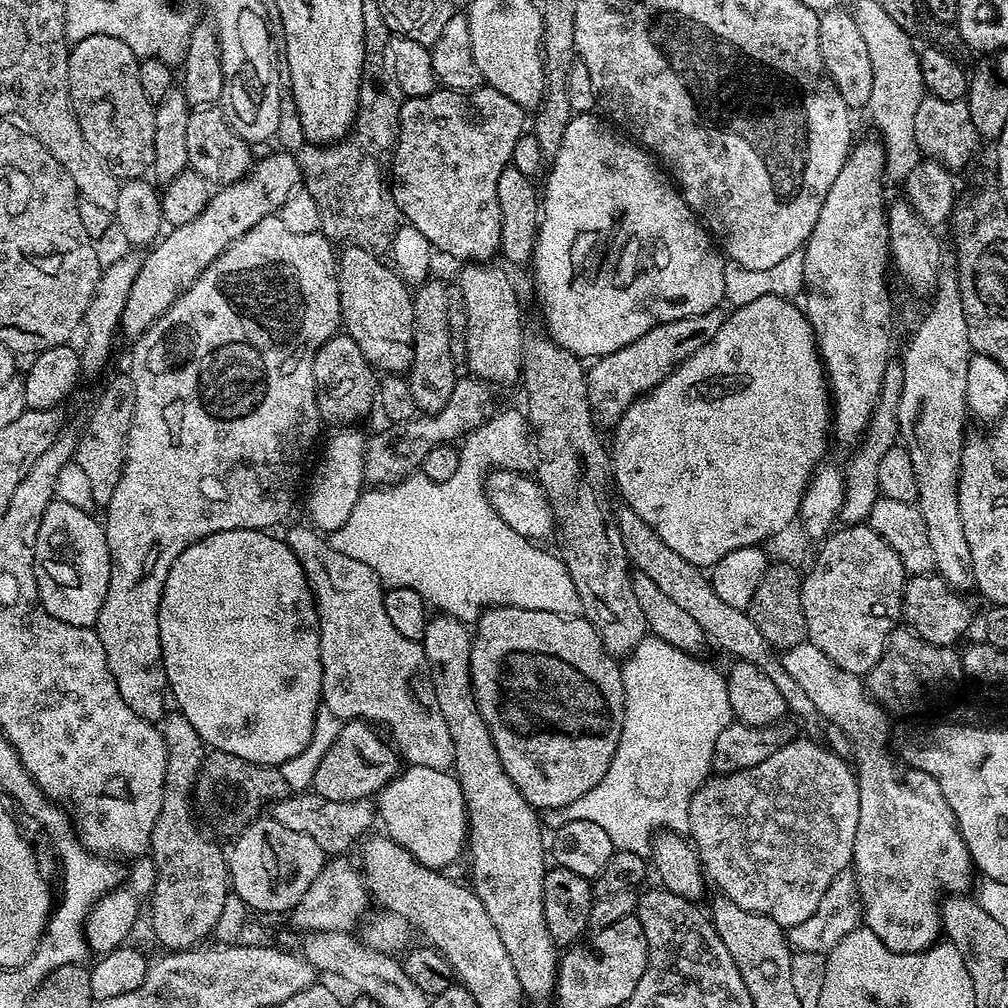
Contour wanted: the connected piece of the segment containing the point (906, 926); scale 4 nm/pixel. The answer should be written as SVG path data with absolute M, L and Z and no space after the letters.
M807 642L783 649L780 661L798 686L802 686L802 691L813 700L814 706L818 706L821 717L828 724L838 726L852 743L851 759L858 786L858 834L854 834L850 868L859 893L863 927L876 934L890 952L924 952L942 936L942 894L964 894L973 887L970 850L966 850L966 842L942 794L942 786L938 786L930 774L908 767L890 751L889 713L872 699L861 677L842 670L842 666L834 666L818 646Z

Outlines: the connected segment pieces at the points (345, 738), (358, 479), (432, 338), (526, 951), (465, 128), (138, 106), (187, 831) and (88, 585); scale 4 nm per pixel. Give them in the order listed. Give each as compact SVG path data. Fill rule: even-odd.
M363 720L341 723L334 746L326 750L326 758L322 758L322 762L318 762L318 770L314 770L311 791L330 802L354 802L375 797L402 768L402 760L395 747L376 732L379 731Z
M344 426L339 429L337 436L328 440L324 448L324 457L308 484L308 516L311 527L324 534L338 530L350 518L350 510L358 502L361 492L365 491L364 479L364 446L365 433L359 432L359 427Z
M435 278L419 285L412 298L414 310L414 355L412 367L406 373L410 386L410 398L414 398L417 409L424 414L441 412L450 402L450 394L454 394L454 386L458 379L457 361L450 356L450 336L446 322L446 306L448 305L448 288L440 285ZM445 359L445 360L444 360Z
M436 614L431 617L424 631L423 645L428 663L428 673L434 686L434 694L438 702L438 710L450 730L450 738L454 742L454 775L464 791L464 801L468 807L468 843L467 855L472 855L471 887L482 898L482 906L486 906L486 914L490 914L490 922L494 922L494 930L502 937L506 946L506 954L510 954L510 962L514 962L514 974L518 974L518 982L522 986L525 997L532 1000L553 999L556 991L556 970L558 967L558 945L550 938L550 930L546 930L546 914L542 914L542 886L546 863L546 836L540 833L540 820L537 809L522 798L522 794L506 770L502 770L502 762L498 758L498 750L494 746L494 738L490 738L490 730L482 718L476 705L476 695L472 689L470 674L470 650L473 633L465 621Z
M481 86L469 92L452 92L449 88L441 87L425 96L409 96L405 99L404 105L400 108L400 129L390 153L390 191L401 217L411 227L416 228L418 234L422 234L429 240L437 253L445 252L446 255L460 260L459 262L474 264L483 264L497 259L500 251L500 235L502 234L502 222L498 210L498 177L502 175L502 170L512 163L514 142L518 142L518 138L526 128L524 116L526 116L525 109L520 108L518 102L510 102L510 98L506 98L506 94L498 94L498 90L487 86Z
M110 34L82 38L82 42L71 45L68 54L70 98L82 138L90 142L90 150L121 182L147 177L154 162L156 109L142 90L139 69L134 50L122 38L110 38Z
M179 710L169 711L167 715L165 715L162 723L159 725L159 730L162 734L162 738L166 742L168 761L166 762L166 782L164 783L162 810L159 811L158 819L151 831L151 846L149 848L150 858L156 868L156 882L150 897L150 903L152 903L150 906L150 922L157 940L164 946L163 949L169 951L180 951L197 947L200 943L203 943L200 941L202 941L207 935L210 936L215 931L218 918L220 918L222 914L223 903L230 895L230 881L228 878L227 857L225 851L221 850L221 848L212 840L214 838L211 835L208 835L208 837L202 832L194 818L194 812L192 810L192 808L194 809L194 789L197 787L197 776L200 773L200 767L204 765L204 757L206 755L205 742L198 734L198 730L194 730L194 726L190 726L188 719L182 715Z
M52 500L46 506L46 514L42 514L42 526L38 526L38 538L34 550L34 574L42 606L54 618L66 622L70 626L91 628L96 623L102 610L102 602L106 602L106 594L110 586L112 559L106 542L103 523L95 520L95 515L86 510L70 506L61 500Z

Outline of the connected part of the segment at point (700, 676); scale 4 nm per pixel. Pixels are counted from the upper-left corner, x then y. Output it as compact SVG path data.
M651 634L645 636L642 642L638 642L635 650L626 657L622 664L622 682L624 683L624 721L622 722L622 734L618 738L618 750L614 750L614 758L610 762L610 770L582 798L570 802L570 806L553 811L551 813L553 825L559 826L566 822L594 822L597 826L602 826L606 830L606 835L610 837L613 849L622 852L633 852L639 856L647 857L652 847L654 837L661 830L684 834L688 832L688 819L690 818L690 798L696 793L700 785L709 779L712 772L712 755L714 754L714 742L718 742L718 734L726 730L728 725L733 723L734 717L730 706L730 694L728 693L728 681L723 671L719 672L716 668L711 668L708 664L696 660L695 655L689 652L678 650L670 646L670 642L662 642L658 637Z

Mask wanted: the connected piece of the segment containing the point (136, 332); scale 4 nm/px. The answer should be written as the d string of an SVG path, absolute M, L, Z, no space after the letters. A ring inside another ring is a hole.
M290 151L276 152L265 160L257 159L252 171L244 179L234 184L227 184L209 195L202 214L194 222L186 222L186 226L172 228L167 234L161 235L156 243L147 249L148 257L143 257L140 263L138 278L134 280L134 286L130 288L130 298L126 300L126 306L120 319L120 332L129 336L129 341L135 342L150 325L162 319L166 310L179 296L186 291L191 284L211 266L223 252L230 247L238 238L242 238L262 218L274 216L279 213L281 206L292 197L292 193L301 187L300 163Z

